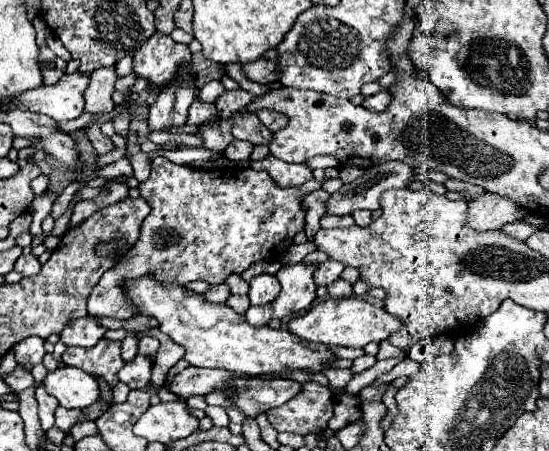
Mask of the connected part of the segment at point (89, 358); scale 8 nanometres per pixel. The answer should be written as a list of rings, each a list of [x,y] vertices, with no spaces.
[[[102,338],[92,348],[66,348],[62,354],[64,364],[76,366],[92,376],[104,376],[110,386],[118,382],[118,370],[124,366],[124,360],[120,358],[120,344],[118,340]]]

